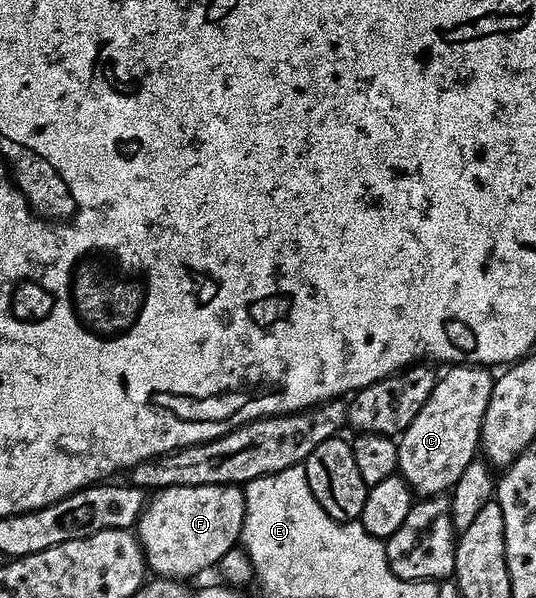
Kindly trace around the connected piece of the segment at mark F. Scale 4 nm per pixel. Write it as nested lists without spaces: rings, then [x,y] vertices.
[[[240,485],[169,486],[158,489],[152,496],[155,497],[152,500],[150,497],[144,503],[137,525],[137,535],[143,548],[143,559],[156,577],[186,581],[186,576],[195,576],[206,568],[214,569],[219,559],[240,543],[245,522],[245,498]]]

